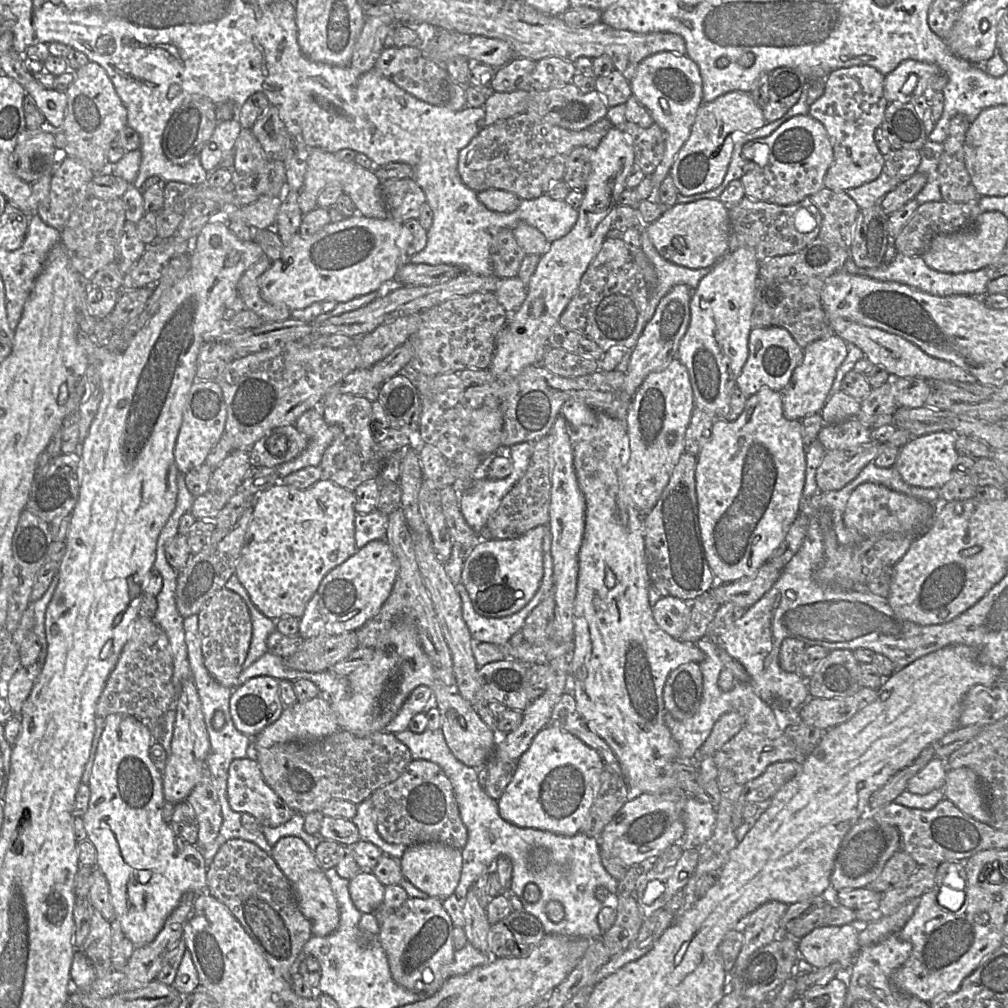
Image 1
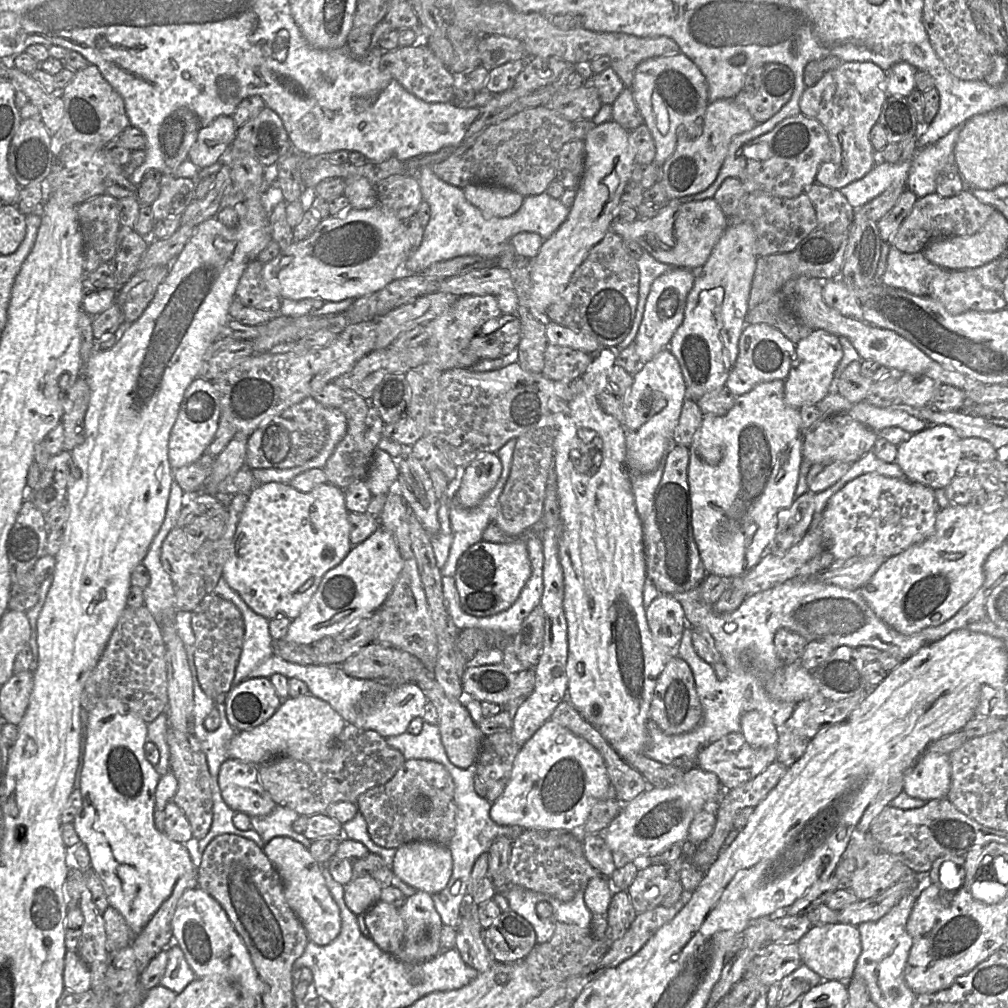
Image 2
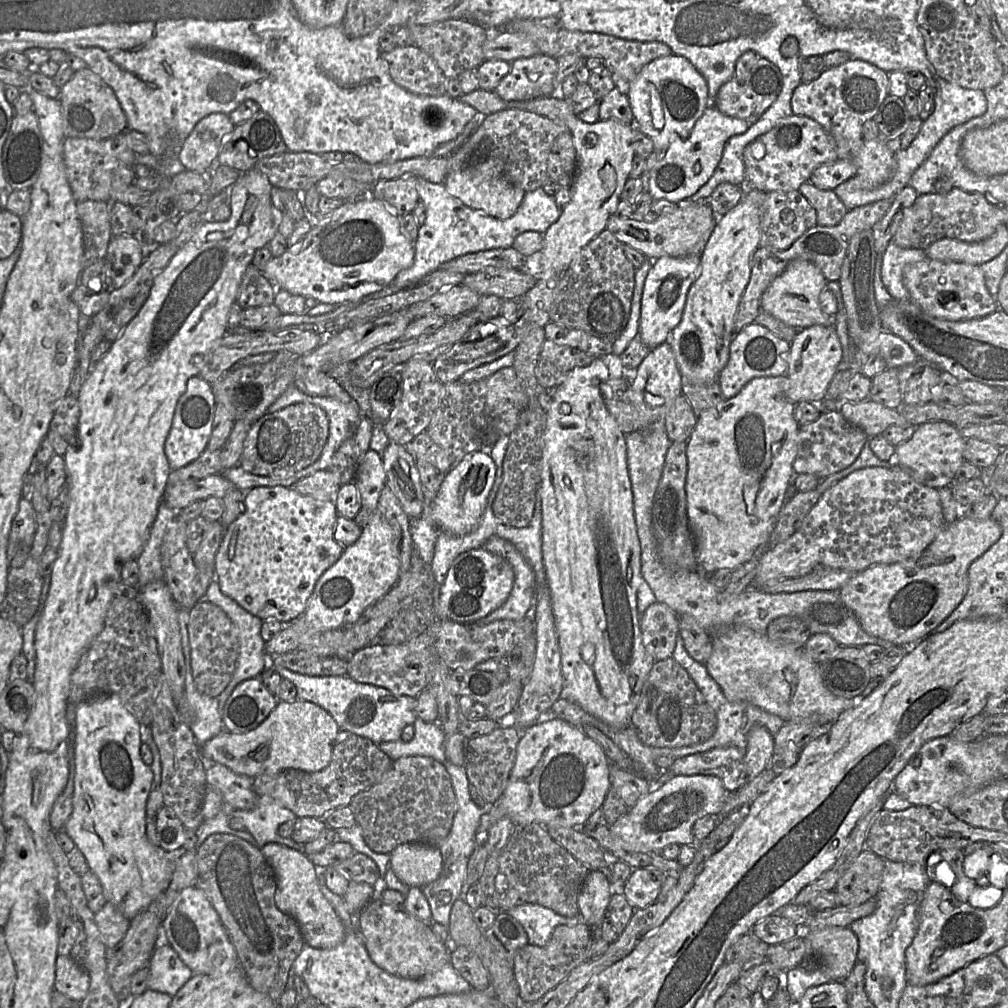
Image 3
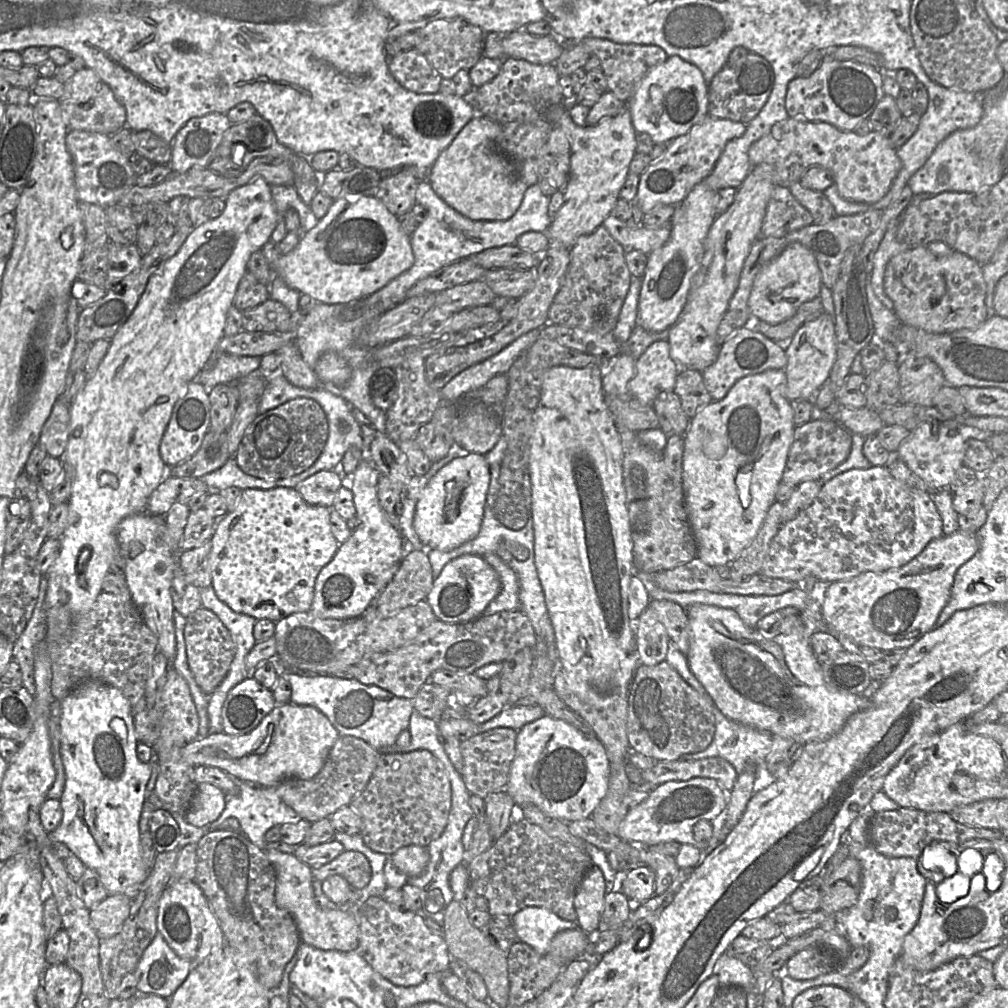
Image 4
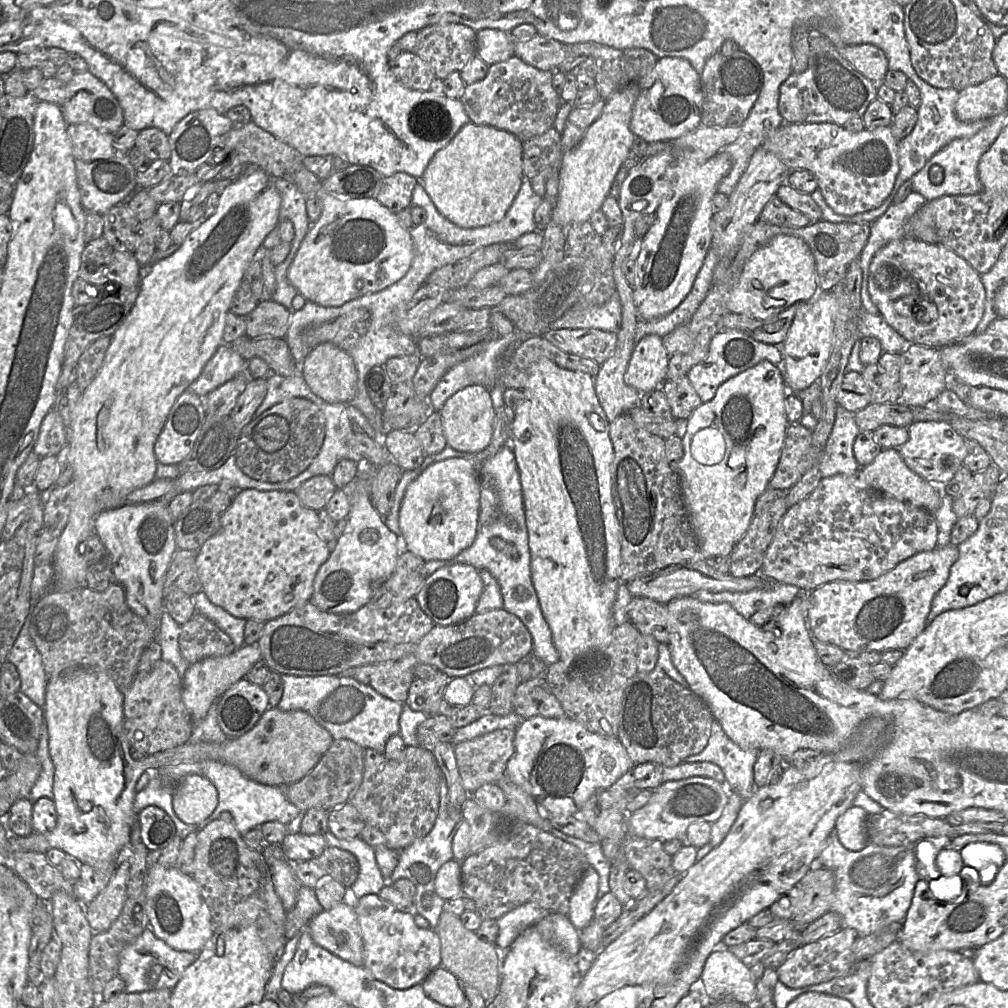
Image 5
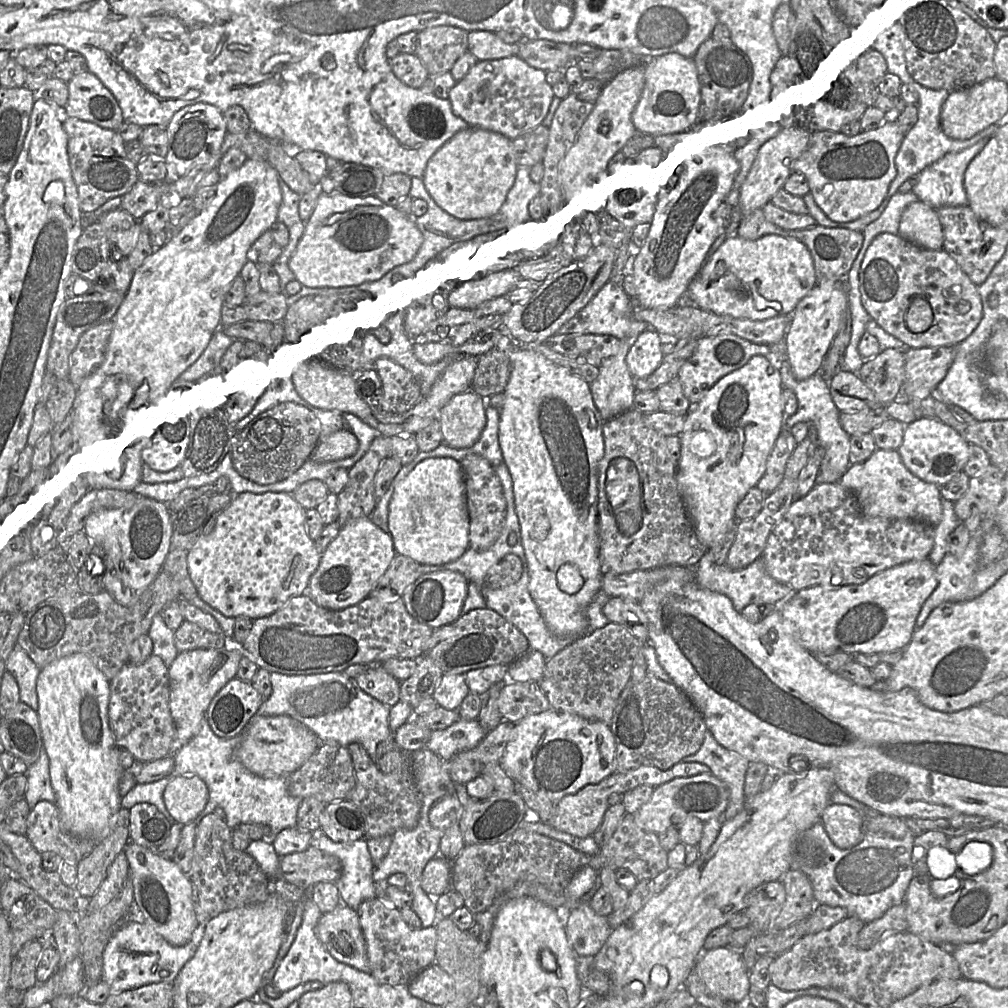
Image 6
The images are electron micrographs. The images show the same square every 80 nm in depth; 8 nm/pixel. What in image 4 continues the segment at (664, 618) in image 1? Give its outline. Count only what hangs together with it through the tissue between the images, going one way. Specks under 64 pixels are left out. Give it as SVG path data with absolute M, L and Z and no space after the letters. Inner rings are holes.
M648 608L634 620L636 649L642 665L654 666L666 659L669 636L664 625Z

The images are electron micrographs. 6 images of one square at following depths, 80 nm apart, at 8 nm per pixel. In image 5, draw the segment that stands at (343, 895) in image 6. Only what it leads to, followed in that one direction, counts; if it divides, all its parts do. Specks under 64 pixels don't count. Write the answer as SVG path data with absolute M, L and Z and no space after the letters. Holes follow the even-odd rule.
M332 833L324 835L328 847L335 847L349 851L358 860L359 875L355 883L348 888L348 899L359 900L369 894L379 894L387 885L376 862L374 848L358 837L352 839L338 839Z

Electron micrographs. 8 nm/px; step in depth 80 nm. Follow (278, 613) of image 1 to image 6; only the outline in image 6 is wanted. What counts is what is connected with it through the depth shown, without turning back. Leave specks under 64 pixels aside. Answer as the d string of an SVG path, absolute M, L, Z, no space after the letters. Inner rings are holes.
M241 492L234 494L229 506L220 512L213 531L199 539L187 553L189 576L197 589L198 596L226 617L248 617L256 620L273 614L291 598L308 593L310 579L320 564L322 554L316 548L315 541L307 533L305 512L306 509L295 500L292 494L287 492Z

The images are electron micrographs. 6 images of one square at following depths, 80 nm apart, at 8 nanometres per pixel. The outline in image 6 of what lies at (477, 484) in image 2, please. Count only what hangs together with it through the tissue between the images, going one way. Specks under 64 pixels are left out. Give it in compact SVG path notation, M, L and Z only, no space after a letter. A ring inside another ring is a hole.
M430 457L417 463L394 489L388 527L396 553L421 565L443 565L461 557L469 549L469 514L460 462Z

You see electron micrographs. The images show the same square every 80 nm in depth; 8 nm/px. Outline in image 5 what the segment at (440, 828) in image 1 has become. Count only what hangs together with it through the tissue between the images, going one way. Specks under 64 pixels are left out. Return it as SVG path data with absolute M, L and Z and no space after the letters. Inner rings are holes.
M406 746L397 760L364 749L363 780L350 801L365 822L362 840L373 848L383 846L400 851L425 837L438 816L441 778L442 771L433 753L420 746Z

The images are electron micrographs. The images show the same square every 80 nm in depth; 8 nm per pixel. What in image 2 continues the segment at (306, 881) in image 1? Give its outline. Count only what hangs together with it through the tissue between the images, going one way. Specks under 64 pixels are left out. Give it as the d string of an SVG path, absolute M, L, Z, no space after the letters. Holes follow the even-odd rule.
M275 837L263 847L264 853L278 871L284 885L287 903L301 920L309 941L328 945L341 931L339 907L329 891L320 864L301 843L288 837Z

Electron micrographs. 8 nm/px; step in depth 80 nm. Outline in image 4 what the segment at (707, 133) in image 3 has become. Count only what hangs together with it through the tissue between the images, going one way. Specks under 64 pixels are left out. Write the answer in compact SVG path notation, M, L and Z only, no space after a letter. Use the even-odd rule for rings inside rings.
M705 115L686 134L673 139L665 153L650 162L639 175L638 190L632 204L637 204L643 213L662 204L678 205L696 184L711 174L727 142L741 137L745 130L744 123Z

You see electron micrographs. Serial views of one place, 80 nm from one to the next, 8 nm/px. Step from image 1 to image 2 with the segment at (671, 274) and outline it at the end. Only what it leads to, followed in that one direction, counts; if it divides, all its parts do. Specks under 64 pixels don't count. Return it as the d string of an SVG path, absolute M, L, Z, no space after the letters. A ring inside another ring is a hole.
M643 249L640 258L637 261L639 269L639 299L635 319L630 333L618 346L612 349L618 356L621 350L634 342L643 319L647 297L653 281L660 275L667 272L672 267L655 259L650 253Z

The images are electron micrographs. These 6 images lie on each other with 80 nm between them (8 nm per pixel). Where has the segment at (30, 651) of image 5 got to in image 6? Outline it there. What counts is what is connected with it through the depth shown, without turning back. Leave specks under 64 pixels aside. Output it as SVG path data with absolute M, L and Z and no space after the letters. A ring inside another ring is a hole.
M17 644L7 656L5 668L18 683L20 701L36 710L38 707L36 683L41 668Z

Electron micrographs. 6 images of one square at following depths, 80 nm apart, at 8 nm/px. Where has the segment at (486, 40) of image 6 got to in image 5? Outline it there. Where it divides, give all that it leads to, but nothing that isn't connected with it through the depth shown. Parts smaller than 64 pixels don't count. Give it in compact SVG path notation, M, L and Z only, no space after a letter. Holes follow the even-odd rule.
M491 28L476 33L476 55L489 66L515 55L513 39L509 33Z

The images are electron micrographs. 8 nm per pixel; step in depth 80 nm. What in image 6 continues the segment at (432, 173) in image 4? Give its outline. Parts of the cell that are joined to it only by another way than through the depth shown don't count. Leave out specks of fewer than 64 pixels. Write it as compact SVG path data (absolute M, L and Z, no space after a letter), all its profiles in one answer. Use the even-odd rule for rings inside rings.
M468 126L429 159L422 180L429 196L450 216L462 221L491 220L513 186L516 173L512 140Z

